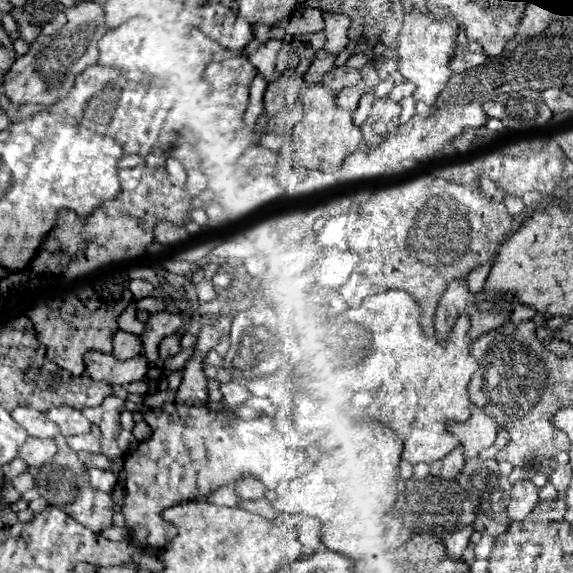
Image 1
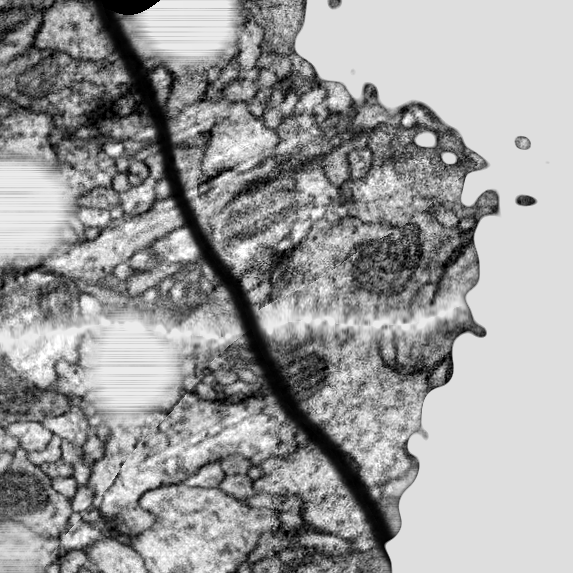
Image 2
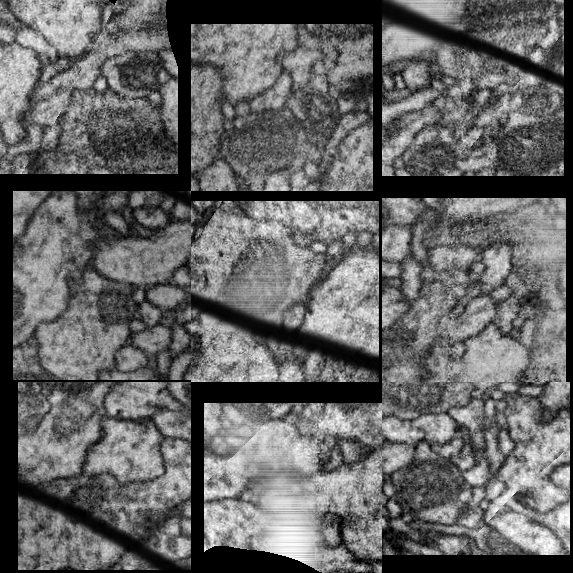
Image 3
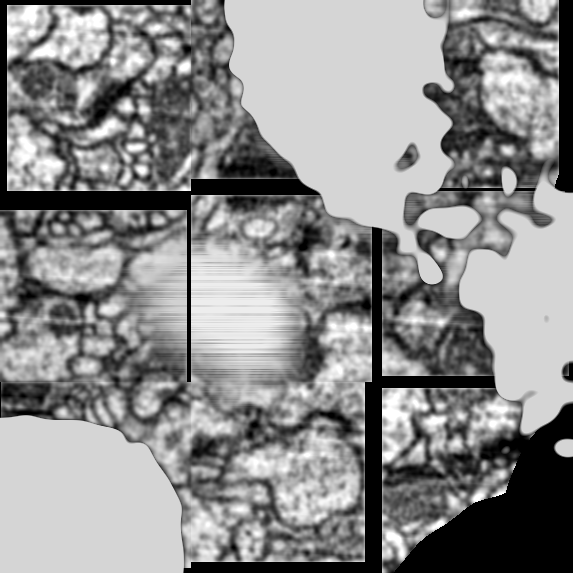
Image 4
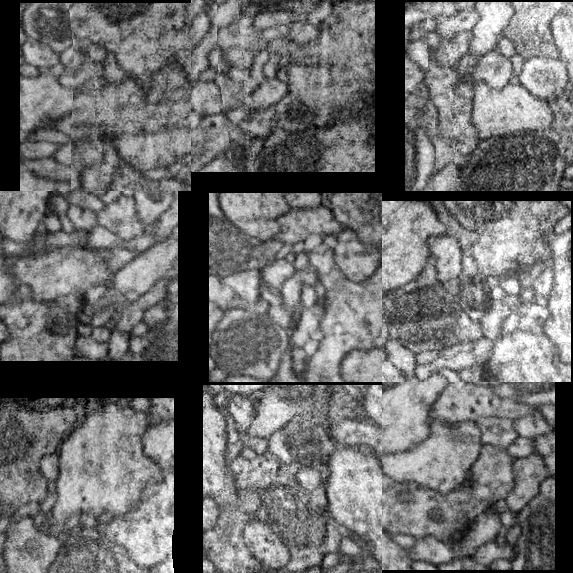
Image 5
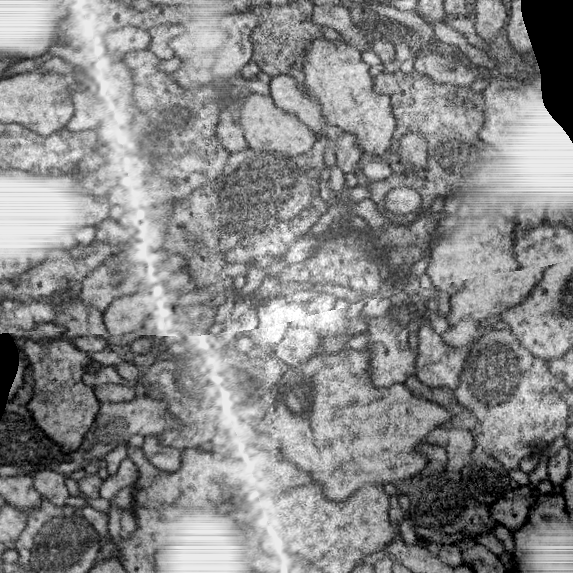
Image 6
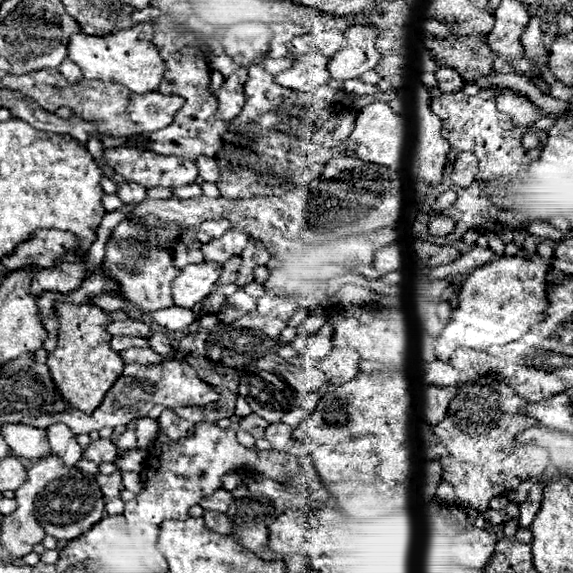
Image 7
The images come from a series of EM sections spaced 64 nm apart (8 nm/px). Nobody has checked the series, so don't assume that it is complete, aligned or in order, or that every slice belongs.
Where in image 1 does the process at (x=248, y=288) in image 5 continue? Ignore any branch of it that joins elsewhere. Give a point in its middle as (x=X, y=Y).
(x=70, y=423)

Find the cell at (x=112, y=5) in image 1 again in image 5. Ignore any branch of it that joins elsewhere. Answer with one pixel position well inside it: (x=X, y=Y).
(x=460, y=402)

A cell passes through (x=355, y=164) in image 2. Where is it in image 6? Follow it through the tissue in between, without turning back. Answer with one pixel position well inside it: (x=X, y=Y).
(x=348, y=152)

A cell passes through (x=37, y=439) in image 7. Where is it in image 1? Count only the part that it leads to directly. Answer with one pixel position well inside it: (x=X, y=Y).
(x=37, y=425)

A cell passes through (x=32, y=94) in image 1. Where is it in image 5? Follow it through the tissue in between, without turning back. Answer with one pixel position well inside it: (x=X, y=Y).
(x=393, y=420)

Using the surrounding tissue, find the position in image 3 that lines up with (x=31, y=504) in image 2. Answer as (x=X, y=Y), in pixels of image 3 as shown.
(x=440, y=494)

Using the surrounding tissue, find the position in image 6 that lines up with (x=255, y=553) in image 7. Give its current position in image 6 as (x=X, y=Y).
(x=251, y=572)

